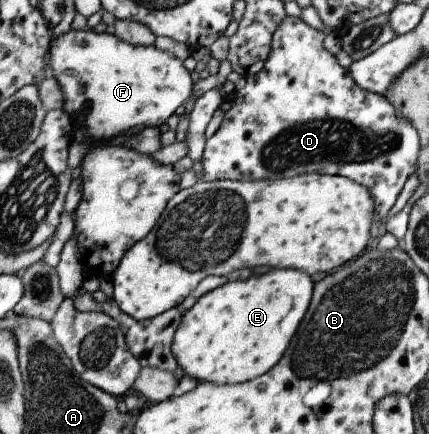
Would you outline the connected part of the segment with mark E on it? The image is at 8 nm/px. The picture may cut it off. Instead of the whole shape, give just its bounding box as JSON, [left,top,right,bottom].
[171,269,311,384]

